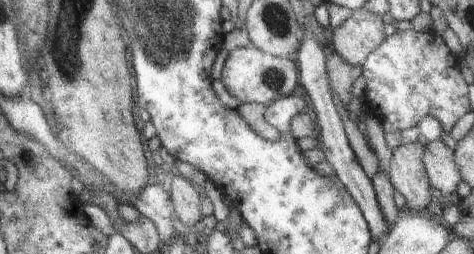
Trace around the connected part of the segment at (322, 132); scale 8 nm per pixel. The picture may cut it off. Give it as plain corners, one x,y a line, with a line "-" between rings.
305,20
303,29
303,42
300,43
299,52
296,56
296,63
300,68
301,83
303,88
301,93
306,98
308,108
316,116
317,135
320,141
320,148
324,152
325,159
333,166
335,174
354,197
355,202
362,210
367,221
369,230
375,238
383,238
389,230
385,217
381,212
372,180
368,177
368,172
359,164
353,149
350,147
344,124
337,113
337,108
331,98
331,90
327,80
326,64
323,52
313,36
310,25

